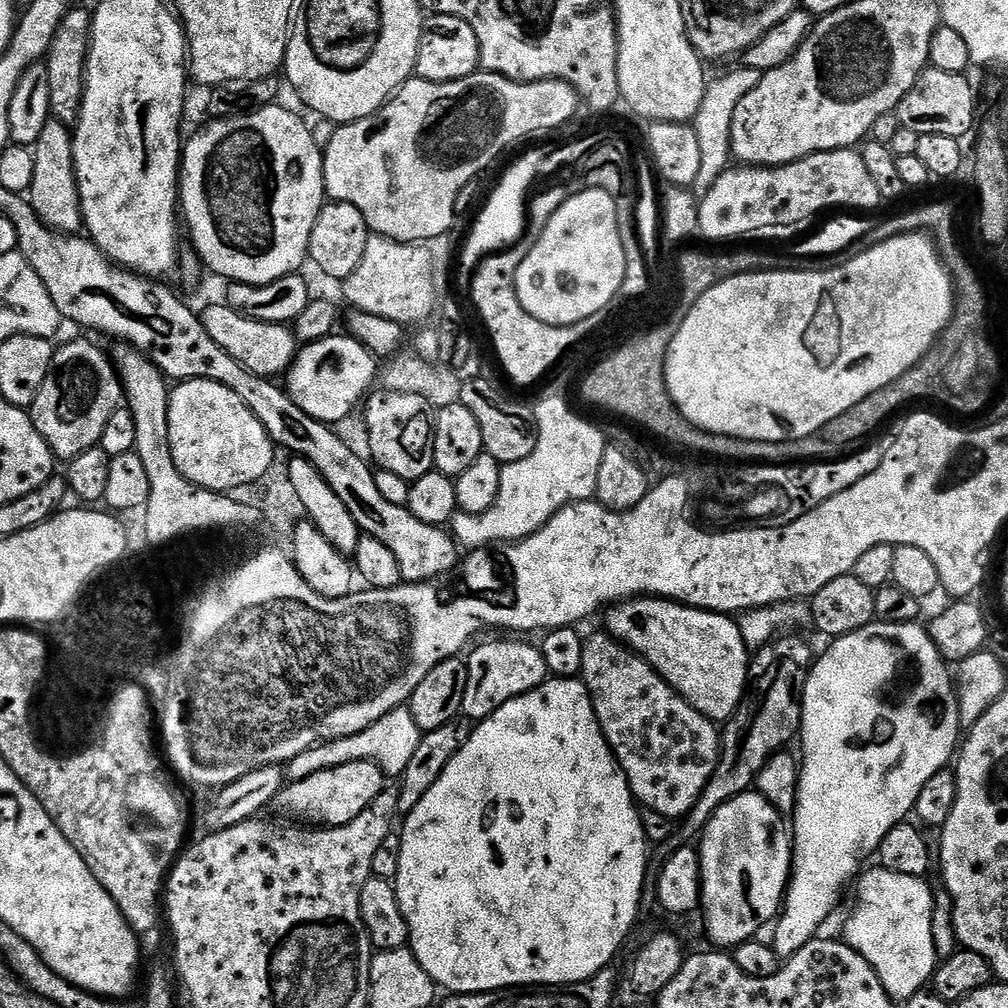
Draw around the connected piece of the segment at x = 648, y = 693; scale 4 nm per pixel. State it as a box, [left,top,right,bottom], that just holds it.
[579,631,721,821]

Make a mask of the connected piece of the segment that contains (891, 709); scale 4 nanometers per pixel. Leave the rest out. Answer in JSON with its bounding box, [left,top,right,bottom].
[770,622,962,961]

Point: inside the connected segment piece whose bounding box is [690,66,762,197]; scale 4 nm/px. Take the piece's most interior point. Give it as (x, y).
(712, 123)

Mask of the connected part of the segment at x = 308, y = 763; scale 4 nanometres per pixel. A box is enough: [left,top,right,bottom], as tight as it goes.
[286,706,422,781]

